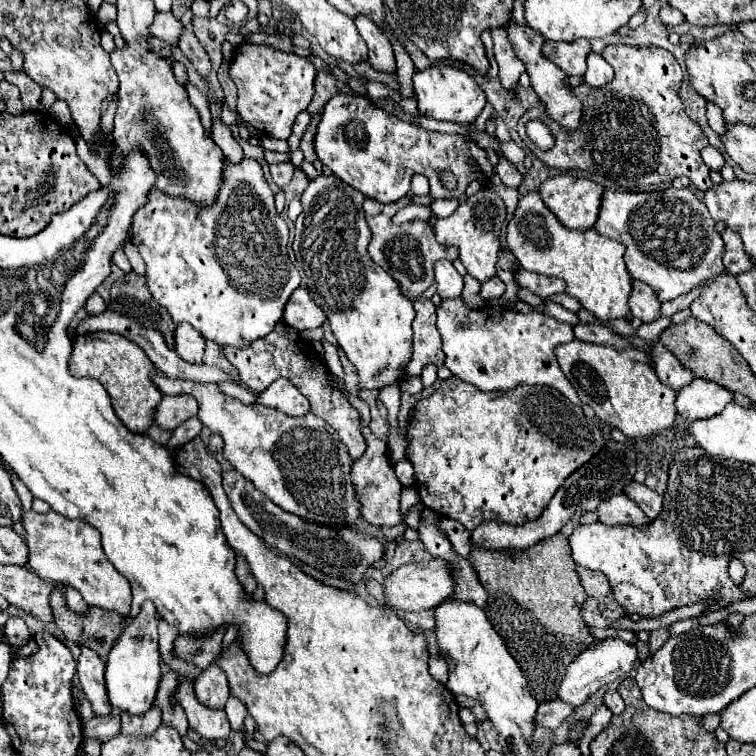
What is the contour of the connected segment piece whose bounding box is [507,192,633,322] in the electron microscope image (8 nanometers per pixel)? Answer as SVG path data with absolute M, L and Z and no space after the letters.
M529 192L519 200L515 216L507 226L507 248L525 270L565 280L565 294L579 300L597 320L631 320L627 300L633 290L633 278L623 262L623 246L599 236L593 228L585 232L565 228L555 214L541 204L537 192Z

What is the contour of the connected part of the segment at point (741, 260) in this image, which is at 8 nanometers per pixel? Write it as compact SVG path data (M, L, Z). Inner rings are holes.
M727 228L723 234L725 240L725 256L723 256L723 264L725 270L729 274L739 274L739 272L747 272L753 268L753 260L747 256L747 252L743 250L743 242L739 238L739 234L731 228Z

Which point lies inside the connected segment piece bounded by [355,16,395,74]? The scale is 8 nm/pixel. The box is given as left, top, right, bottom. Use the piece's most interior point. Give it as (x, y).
(381, 57)

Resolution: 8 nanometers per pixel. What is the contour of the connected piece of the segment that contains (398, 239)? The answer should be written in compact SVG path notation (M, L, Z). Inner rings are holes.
M409 194L409 196L405 196L405 198L401 198L399 202L393 202L393 204L381 204L377 200L365 198L363 210L365 210L367 224L371 228L371 242L367 246L371 260L399 282L399 288L401 288L403 296L407 296L409 300L415 300L435 282L433 264L441 258L453 262L459 256L459 250L455 246L439 244L435 240L435 234L433 234L433 228L431 228L429 222L411 220L411 222L405 222L401 226L391 222L395 212L401 208L401 202L411 202L411 198L413 196ZM401 252L407 256L407 268L401 268Z

